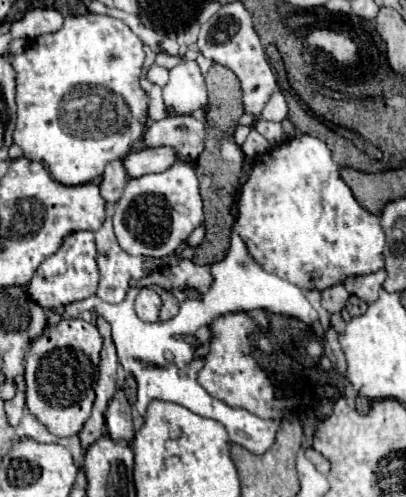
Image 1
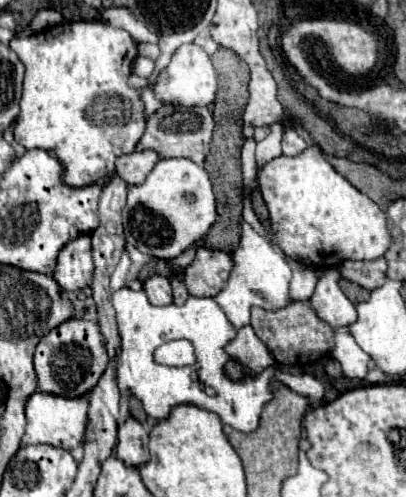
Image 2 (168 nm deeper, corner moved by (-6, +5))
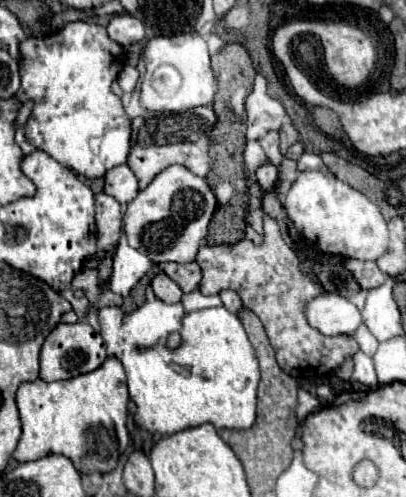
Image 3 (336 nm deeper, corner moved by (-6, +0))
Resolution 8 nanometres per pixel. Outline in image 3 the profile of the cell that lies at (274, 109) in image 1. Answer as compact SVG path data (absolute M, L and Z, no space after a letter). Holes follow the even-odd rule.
M268 162L266 166L262 166L262 168L256 172L256 176L258 176L258 184L260 184L264 190L270 190L270 188L274 186L276 178L278 178L278 172L276 172L276 168Z

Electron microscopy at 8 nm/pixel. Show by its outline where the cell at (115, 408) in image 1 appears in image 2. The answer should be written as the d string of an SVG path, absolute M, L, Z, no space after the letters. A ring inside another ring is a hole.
M132 415L118 427L116 455L118 459L122 459L126 465L132 465L132 467L138 467L150 459L148 433Z

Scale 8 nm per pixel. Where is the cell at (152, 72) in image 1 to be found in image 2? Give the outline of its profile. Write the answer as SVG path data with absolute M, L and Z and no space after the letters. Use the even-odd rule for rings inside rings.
M138 57L132 65L132 73L138 77L150 77L154 73L154 61L150 57Z

